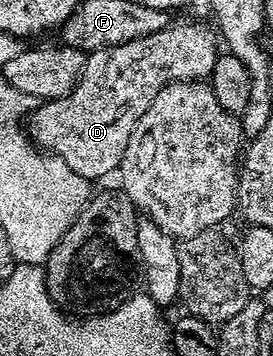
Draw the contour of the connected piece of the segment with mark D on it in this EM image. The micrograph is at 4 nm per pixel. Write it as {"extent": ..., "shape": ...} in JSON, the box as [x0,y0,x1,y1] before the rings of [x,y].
{"extent":[26,20,218,182],"shape":[[[196,20],[169,22],[154,34],[87,53],[74,90],[32,109],[26,121],[32,143],[62,158],[74,174],[82,174],[89,182],[111,172],[113,175],[123,162],[130,134],[158,92],[172,81],[207,81],[211,77],[218,55],[218,36],[209,28]]]}

